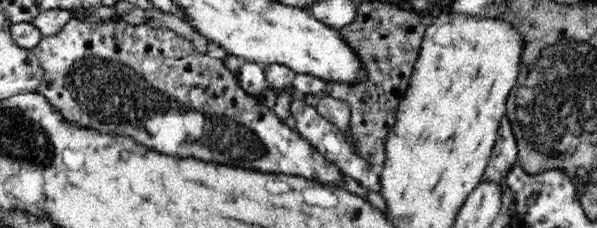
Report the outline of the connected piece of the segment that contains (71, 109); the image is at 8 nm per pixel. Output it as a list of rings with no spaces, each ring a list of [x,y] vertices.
[[[73,17],[61,29],[60,33],[41,39],[41,42],[32,51],[33,56],[37,58],[39,66],[41,66],[41,70],[43,70],[43,81],[41,81],[37,92],[44,95],[52,105],[52,108],[57,113],[60,113],[65,118],[65,121],[73,125],[80,125],[85,129],[96,129],[101,133],[117,133],[125,137],[133,137],[137,144],[145,148],[149,147],[149,149],[153,149],[153,151],[158,153],[173,155],[173,157],[195,157],[195,159],[211,161],[211,163],[219,165],[255,170],[263,173],[301,176],[308,180],[321,182],[321,184],[335,184],[335,186],[341,188],[345,187],[341,180],[342,171],[335,164],[327,161],[323,155],[320,155],[297,130],[285,125],[276,116],[273,109],[267,108],[262,95],[252,96],[243,90],[239,86],[236,75],[233,75],[229,69],[225,68],[223,59],[198,53],[189,41],[183,40],[175,31],[169,31],[168,28],[156,29],[146,24],[130,25],[119,18],[97,25],[97,23],[86,23]]]

